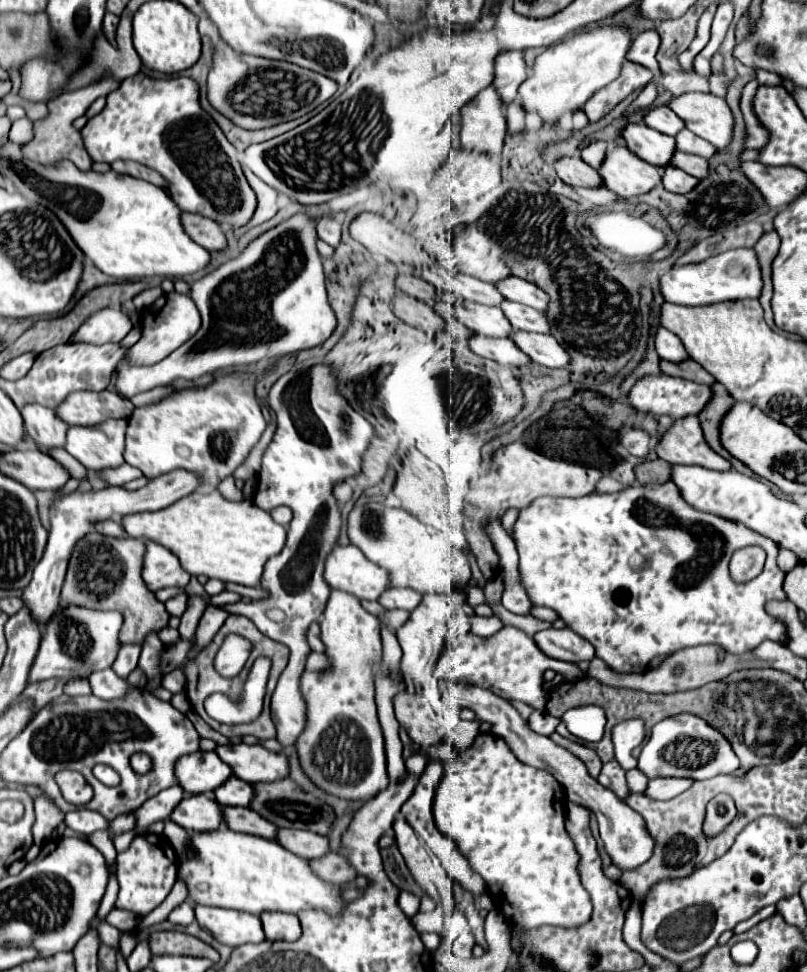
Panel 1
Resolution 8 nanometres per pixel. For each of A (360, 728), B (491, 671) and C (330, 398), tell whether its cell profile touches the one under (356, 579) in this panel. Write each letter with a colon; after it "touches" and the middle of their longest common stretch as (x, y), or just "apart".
A: touches (346, 592)
B: apart
C: touches (323, 568)

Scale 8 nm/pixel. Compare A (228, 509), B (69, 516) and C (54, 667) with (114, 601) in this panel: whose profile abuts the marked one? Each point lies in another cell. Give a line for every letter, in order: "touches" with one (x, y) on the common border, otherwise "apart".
A: touches (134, 538)
B: touches (67, 566)
C: touches (101, 610)

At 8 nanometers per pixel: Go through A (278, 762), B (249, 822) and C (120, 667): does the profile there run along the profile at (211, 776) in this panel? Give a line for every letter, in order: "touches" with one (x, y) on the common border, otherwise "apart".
A: touches (224, 762)
B: apart
C: apart

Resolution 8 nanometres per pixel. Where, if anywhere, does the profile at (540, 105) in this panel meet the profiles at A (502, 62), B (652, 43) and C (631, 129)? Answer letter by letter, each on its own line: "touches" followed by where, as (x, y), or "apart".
A: touches (522, 82)
B: touches (628, 50)
C: apart

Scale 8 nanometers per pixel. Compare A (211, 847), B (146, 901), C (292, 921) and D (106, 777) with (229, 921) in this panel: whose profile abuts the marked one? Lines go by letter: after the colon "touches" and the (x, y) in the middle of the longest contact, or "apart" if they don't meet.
A: touches (227, 908)
B: apart
C: touches (261, 927)
D: apart

